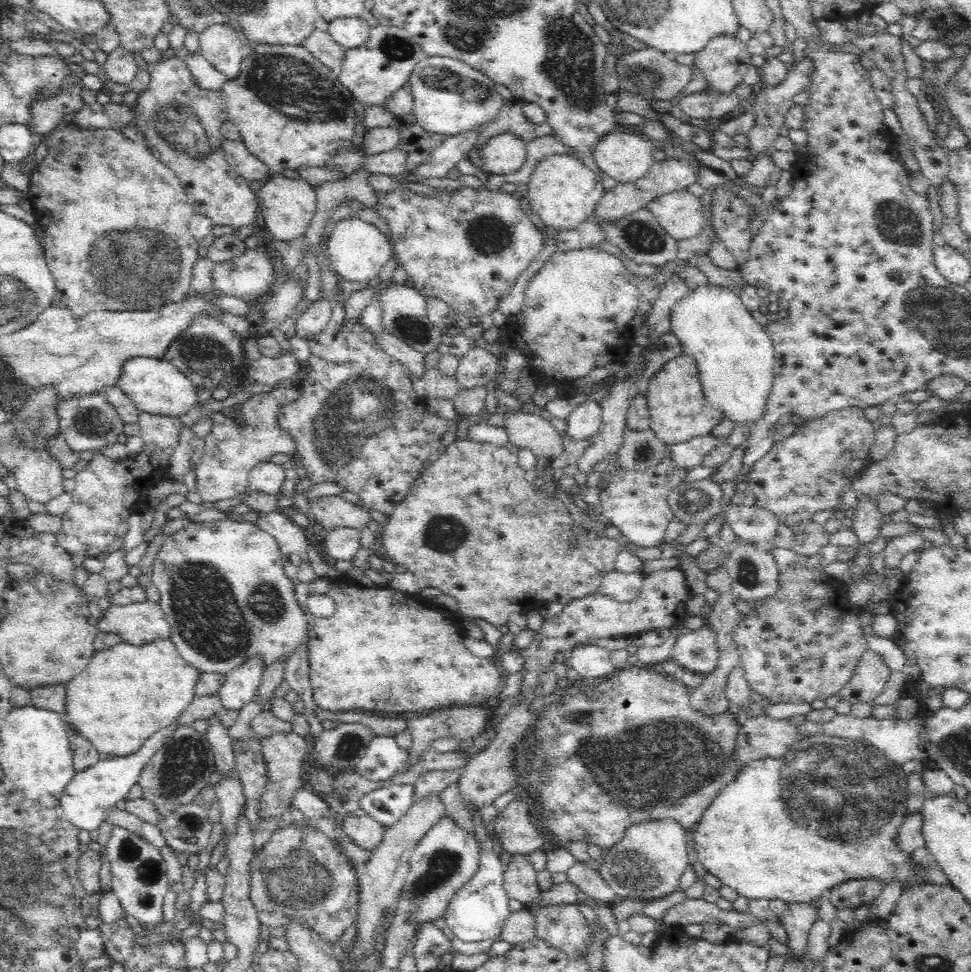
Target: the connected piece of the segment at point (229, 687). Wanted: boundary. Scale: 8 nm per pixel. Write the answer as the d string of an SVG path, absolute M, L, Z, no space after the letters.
M259 654L230 670L217 692L225 710L240 710L252 702L262 683L264 671L265 662L262 662Z

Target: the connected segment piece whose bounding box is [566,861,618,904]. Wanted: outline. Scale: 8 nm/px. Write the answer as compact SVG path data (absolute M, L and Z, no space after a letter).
M577 861L572 868L566 870L568 882L578 886L581 892L587 894L589 899L595 899L601 904L611 904L618 900L614 890L608 886L598 870L594 870L589 864Z

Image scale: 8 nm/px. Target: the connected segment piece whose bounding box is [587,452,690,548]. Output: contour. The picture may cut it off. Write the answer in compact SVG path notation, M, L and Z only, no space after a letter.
M618 452L603 459L593 472L587 475L587 485L596 487L601 481L602 474L609 473L611 483L600 493L600 509L611 524L616 526L630 543L638 547L658 547L664 540L668 524L675 520L674 513L668 504L668 495L675 486L684 482L690 469L674 469L668 455L658 467L644 471L630 472L618 467Z

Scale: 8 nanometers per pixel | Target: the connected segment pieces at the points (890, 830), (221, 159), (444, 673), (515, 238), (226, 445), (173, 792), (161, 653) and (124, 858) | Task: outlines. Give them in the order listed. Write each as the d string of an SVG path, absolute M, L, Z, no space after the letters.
M830 734L810 735L790 746L790 750L786 750L786 754L780 758L758 759L743 766L738 776L718 793L718 798L714 798L714 802L708 806L695 826L693 838L697 860L706 873L714 875L720 879L723 886L734 889L738 895L749 900L766 898L769 901L779 899L788 904L802 903L820 899L830 889L848 880L880 878L888 884L888 880L898 878L900 882L904 882L916 876L910 856L906 856L905 851L900 849L900 842L896 839L898 829L908 816L907 792L907 775L902 771L901 765L886 758L875 746L859 740L844 740Z
M168 58L168 60L164 59L158 63L149 64L149 74L152 76L152 82L150 82L150 86L148 86L146 92L140 93L140 102L138 102L138 106L136 106L136 130L141 134L141 140L145 140L145 143L150 145L151 150L159 153L160 160L177 173L178 178L186 189L186 194L188 194L194 202L192 206L195 212L210 217L215 225L232 226L235 230L254 222L260 222L259 200L255 196L255 191L250 188L249 181L231 169L231 166L226 160L225 150L221 147L222 139L226 139L221 133L221 126L224 121L229 120L227 113L227 96L225 92L223 90L208 91L198 86L185 60L178 60L178 58Z
M345 576L295 585L296 598L306 611L306 600L313 594L326 594L336 602L336 612L330 618L318 618L308 613L309 678L313 699L319 709L335 713L357 710L382 717L405 713L412 716L454 706L484 704L500 692L505 675L496 665L495 657L472 655L464 644L466 632L460 632L458 626L448 623L441 606L434 605L432 609L424 604L429 600L418 594L396 592L394 588L364 588Z
M482 186L477 189L463 187L449 192L437 189L437 193L436 196L420 196L420 194L412 192L407 188L395 189L392 192L388 191L387 194L378 192L378 204L374 210L389 224L390 235L388 237L393 245L393 254L395 254L399 265L403 266L406 270L408 276L407 285L417 290L425 298L436 297L444 300L448 306L451 306L460 314L469 317L481 317L486 314L497 316L497 308L498 304L500 304L500 300L510 294L510 290L512 290L512 287L516 284L518 276L520 276L520 274L530 266L530 262L532 263L533 260L536 260L538 254L542 252L542 248L544 248L544 237L522 211L520 200L502 190L492 191Z
M293 381L290 384L275 386L268 393L254 394L246 402L235 406L238 415L242 417L244 426L239 426L231 416L225 412L210 413L212 416L212 430L205 437L206 447L204 456L199 460L196 467L197 486L195 492L201 496L204 505L211 505L218 500L230 500L249 489L250 470L253 470L259 463L270 461L275 454L292 455L296 451L294 436L286 433L280 423L278 416L281 416L282 406L289 405L302 396L301 385Z
M182 726L151 756L150 762L142 768L137 784L142 788L142 798L149 800L164 818L178 806L192 804L212 774L216 774L215 756L207 736L193 727Z
M171 639L134 646L122 641L114 646L96 651L81 674L66 683L64 721L85 736L99 753L122 757L134 754L153 735L176 723L176 719L194 700L194 691L201 671L190 666Z
M114 826L105 850L111 862L112 890L124 914L138 919L140 924L154 931L156 924L162 927L164 898L170 890L170 880L166 876L166 862L160 849L137 834Z

